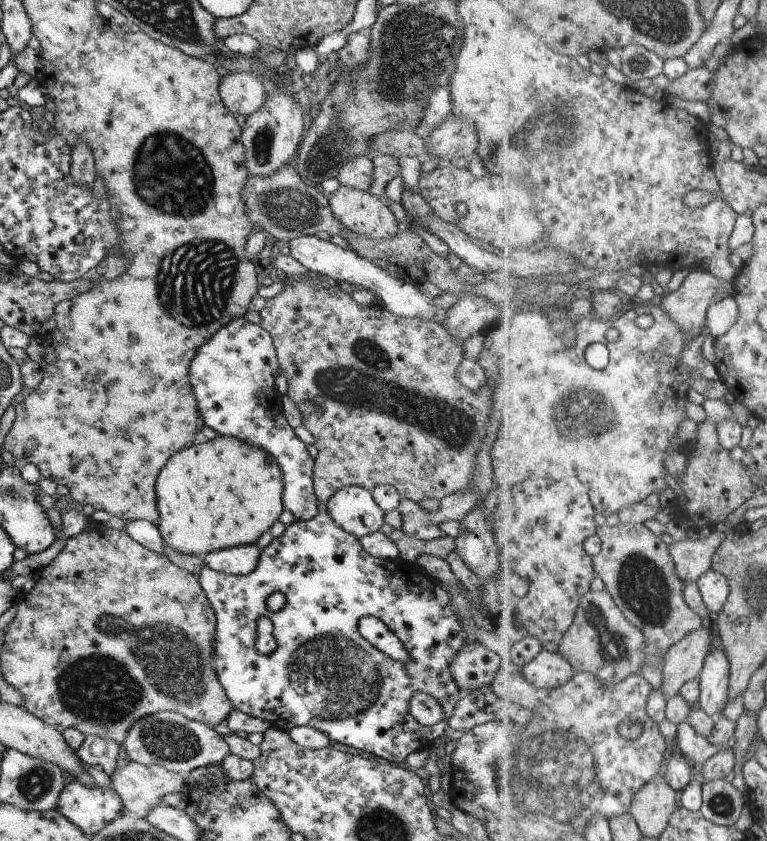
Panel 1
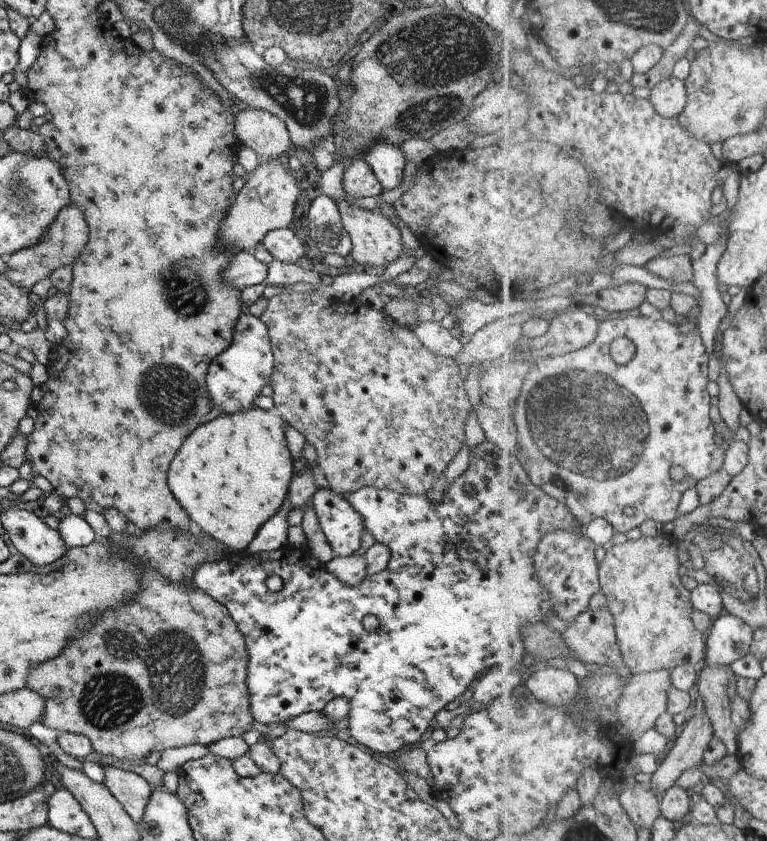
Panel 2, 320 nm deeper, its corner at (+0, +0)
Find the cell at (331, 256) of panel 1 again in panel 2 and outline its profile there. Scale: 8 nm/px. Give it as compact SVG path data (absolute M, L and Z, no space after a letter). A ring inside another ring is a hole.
M273 229L261 239L260 246L265 248L273 259L293 264L303 256L302 241L298 237L291 229Z

